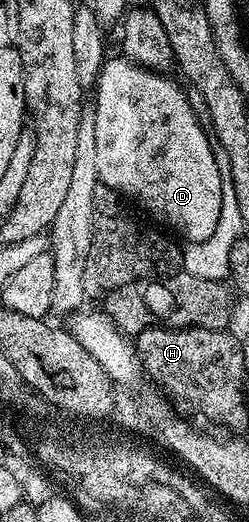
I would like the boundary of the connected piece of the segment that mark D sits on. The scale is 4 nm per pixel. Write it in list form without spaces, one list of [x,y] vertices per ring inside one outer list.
[[[126,58],[118,59],[104,63],[93,89],[99,183],[128,201],[136,200],[149,215],[164,220],[173,231],[180,232],[184,241],[201,242],[217,230],[217,218],[221,218],[221,173],[217,171],[219,157],[212,137],[201,120],[199,125],[186,94],[167,74],[141,68]]]

